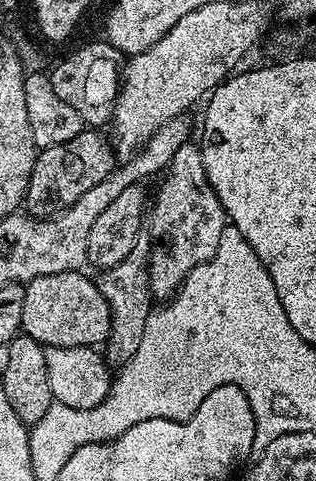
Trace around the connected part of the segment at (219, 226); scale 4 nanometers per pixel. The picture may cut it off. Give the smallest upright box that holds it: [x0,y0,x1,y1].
[147,142,227,301]

